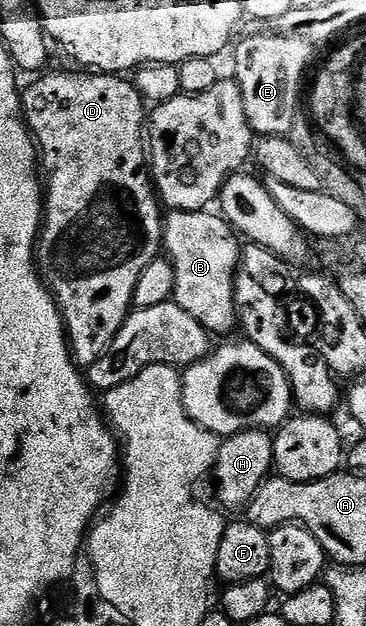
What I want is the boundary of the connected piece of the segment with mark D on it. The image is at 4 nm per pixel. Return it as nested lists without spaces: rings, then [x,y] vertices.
[[[79,72],[83,74],[47,74],[39,78],[31,87],[22,91],[23,118],[27,121],[27,129],[31,131],[36,143],[38,153],[41,155],[41,166],[48,170],[45,174],[45,213],[41,233],[37,239],[37,269],[40,278],[47,284],[48,290],[58,302],[63,312],[63,322],[67,326],[67,336],[71,343],[71,357],[75,359],[76,366],[86,368],[98,362],[99,357],[107,351],[109,344],[121,332],[128,314],[133,309],[135,289],[139,283],[141,272],[149,268],[154,258],[160,257],[163,250],[163,224],[164,211],[161,209],[159,195],[156,193],[152,181],[152,172],[149,169],[149,150],[145,145],[145,123],[149,118],[149,110],[135,87],[134,81],[117,74],[104,74],[102,72]]]

